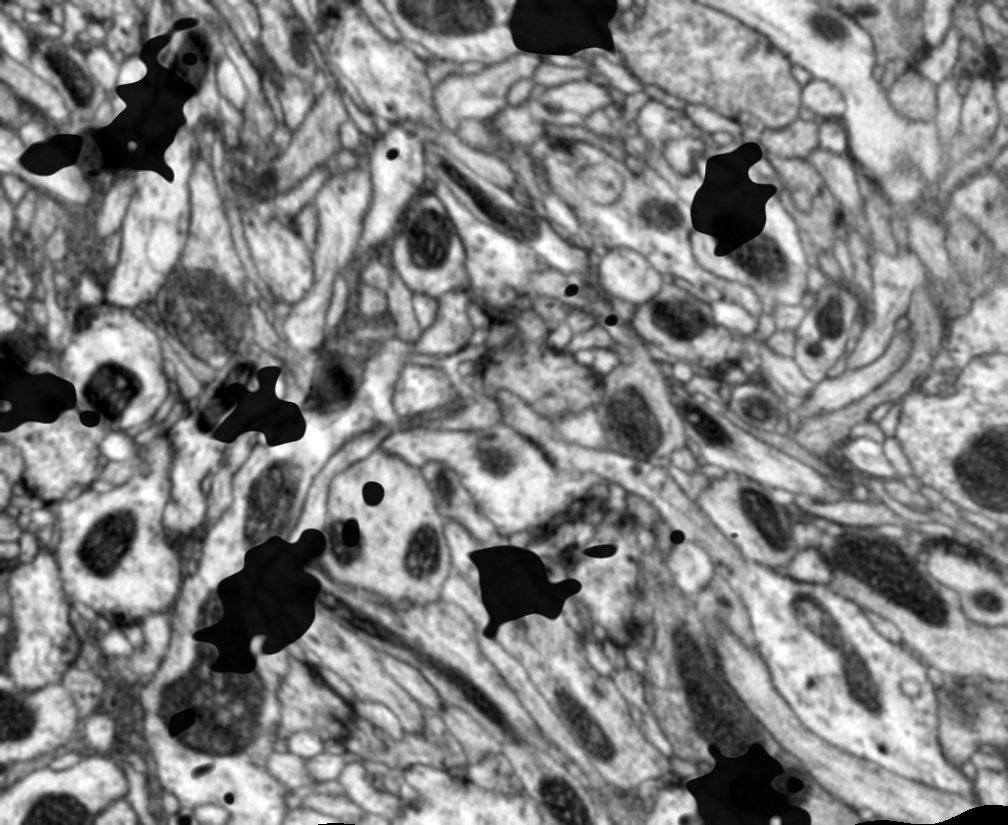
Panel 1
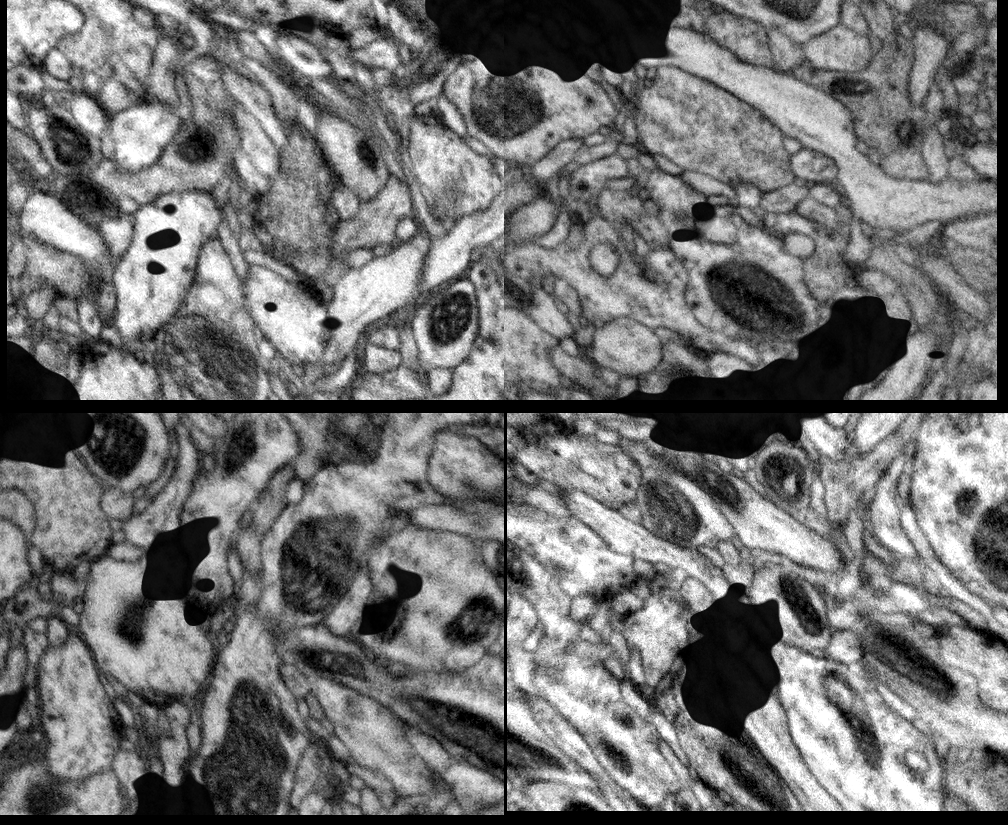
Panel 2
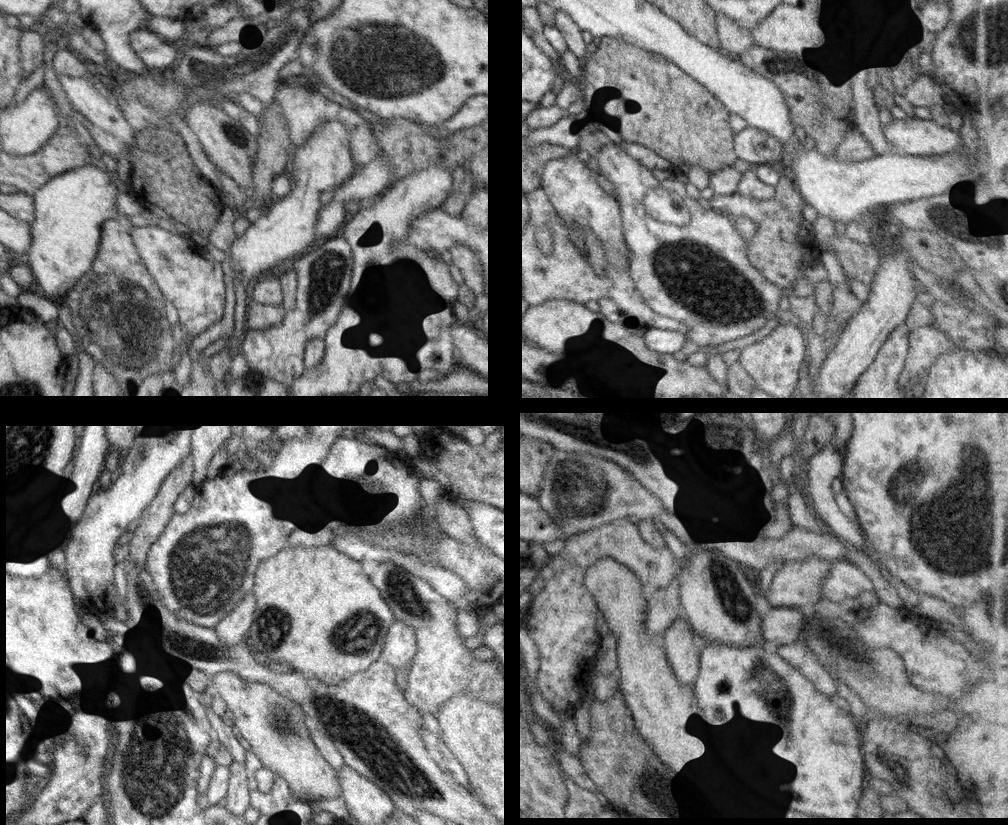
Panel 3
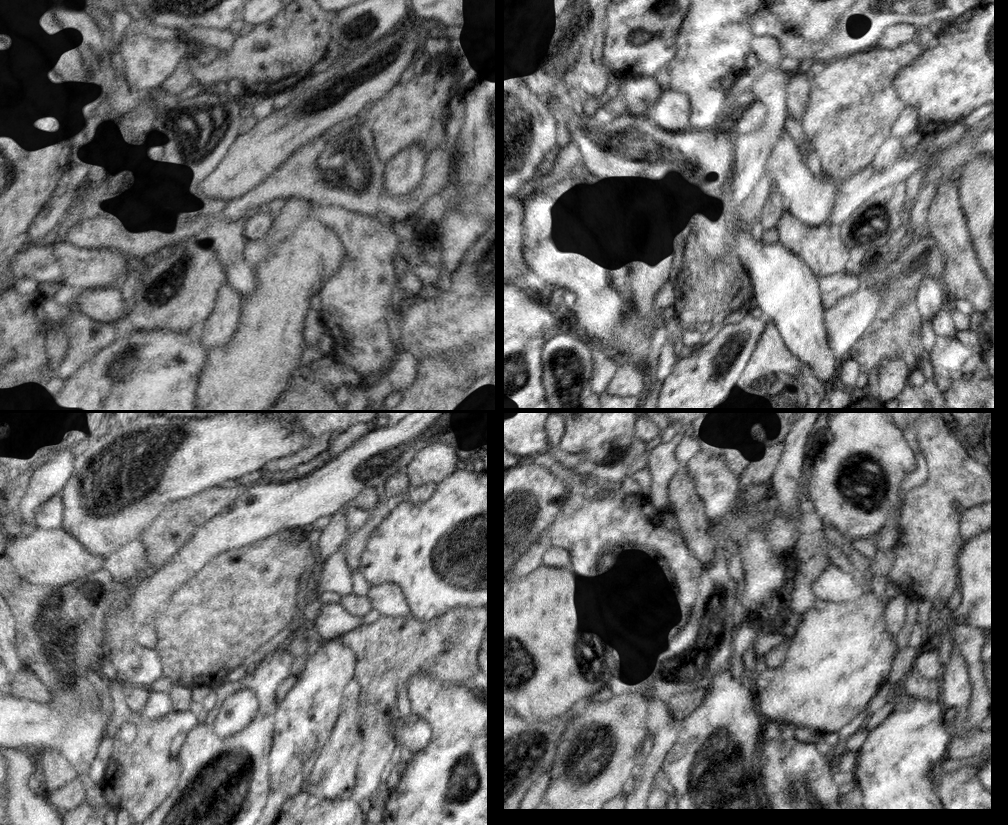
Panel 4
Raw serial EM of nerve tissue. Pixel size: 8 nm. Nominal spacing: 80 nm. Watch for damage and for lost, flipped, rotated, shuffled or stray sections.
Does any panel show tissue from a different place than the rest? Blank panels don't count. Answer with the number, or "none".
none

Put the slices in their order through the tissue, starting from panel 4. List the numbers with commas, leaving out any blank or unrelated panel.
4, 3, 2, 1

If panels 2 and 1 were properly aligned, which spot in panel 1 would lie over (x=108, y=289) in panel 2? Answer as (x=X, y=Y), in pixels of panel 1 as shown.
(x=114, y=248)

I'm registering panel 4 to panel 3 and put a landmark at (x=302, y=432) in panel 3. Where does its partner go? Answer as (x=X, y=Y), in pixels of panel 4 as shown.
(x=575, y=459)

